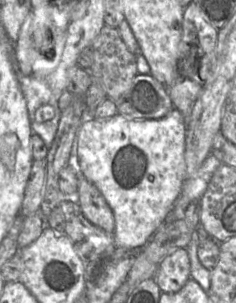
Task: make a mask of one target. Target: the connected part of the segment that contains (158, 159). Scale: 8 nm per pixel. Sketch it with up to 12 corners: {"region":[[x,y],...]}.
{"region":[[117,113],[77,133],[83,176],[141,249],[187,179],[187,123]]}

